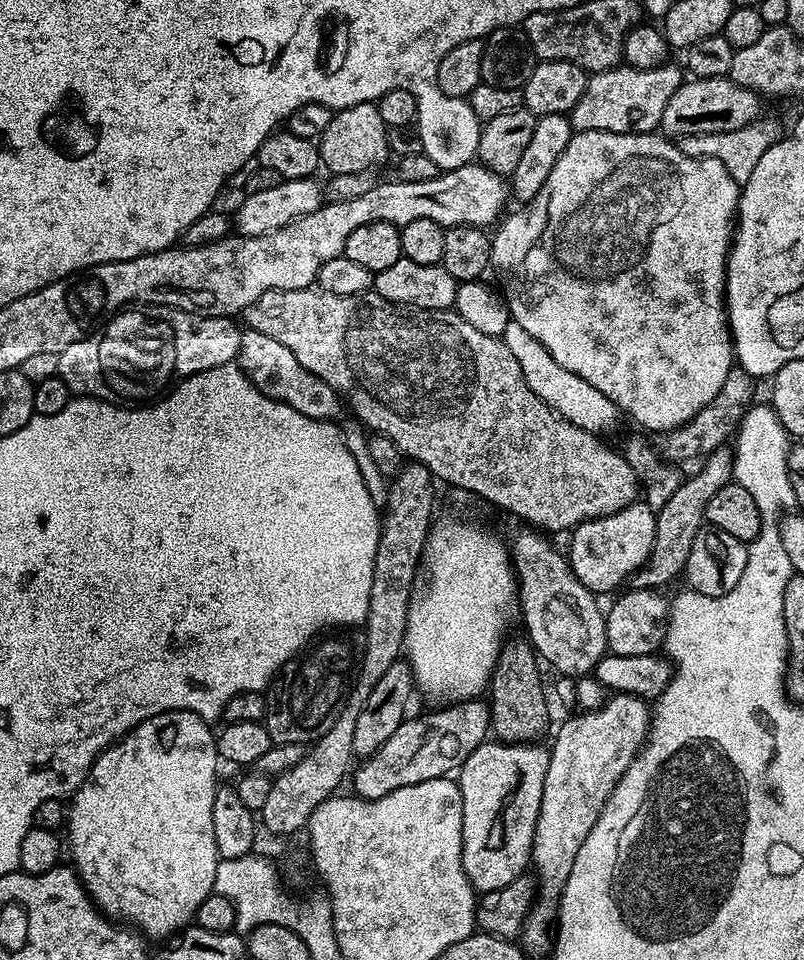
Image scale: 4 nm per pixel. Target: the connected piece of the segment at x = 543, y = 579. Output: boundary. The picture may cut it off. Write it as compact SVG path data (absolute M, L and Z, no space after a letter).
M524 530L528 532L520 532L516 536L516 541L513 544L510 544L510 559L512 562L512 567L516 574L516 582L518 585L518 612L522 617L524 615L524 628L528 633L526 633L527 639L530 641L533 648L536 649L536 655L541 656L542 658L546 658L547 661L551 663L558 671L560 676L571 676L573 678L581 678L580 676L584 676L593 671L595 669L596 663L598 663L608 652L608 639L606 638L606 622L604 621L604 617L606 615L605 609L600 608L600 604L597 597L594 595L592 591L588 587L584 585L582 581L574 574L574 570L572 569L572 565L569 564L567 555L563 551L560 552L555 548L554 545L551 544L549 537L547 535L541 534L536 530Z

